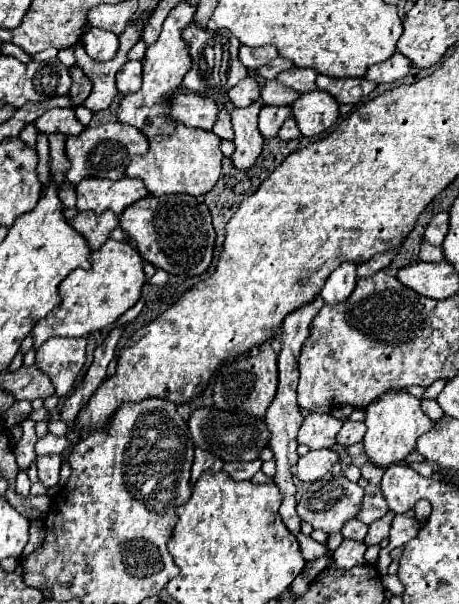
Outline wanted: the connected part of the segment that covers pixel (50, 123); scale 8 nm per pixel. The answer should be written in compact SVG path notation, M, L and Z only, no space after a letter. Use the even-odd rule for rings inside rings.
M50 109L34 121L34 127L46 135L78 135L82 131L82 125L74 117L74 109Z

